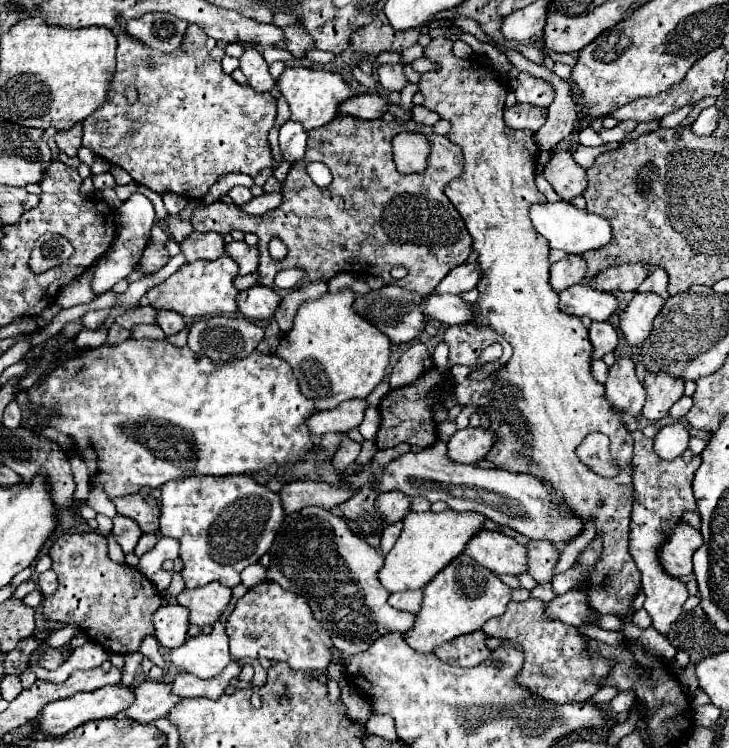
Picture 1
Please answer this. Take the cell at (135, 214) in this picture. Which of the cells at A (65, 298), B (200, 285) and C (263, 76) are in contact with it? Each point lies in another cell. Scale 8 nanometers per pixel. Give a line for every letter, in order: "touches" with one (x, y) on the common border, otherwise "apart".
A: touches (92, 280)
B: apart
C: apart

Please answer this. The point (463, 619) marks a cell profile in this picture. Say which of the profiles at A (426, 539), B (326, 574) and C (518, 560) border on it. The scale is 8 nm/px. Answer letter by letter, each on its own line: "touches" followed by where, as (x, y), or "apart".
A: touches (442, 568)
B: touches (412, 625)
C: touches (480, 563)

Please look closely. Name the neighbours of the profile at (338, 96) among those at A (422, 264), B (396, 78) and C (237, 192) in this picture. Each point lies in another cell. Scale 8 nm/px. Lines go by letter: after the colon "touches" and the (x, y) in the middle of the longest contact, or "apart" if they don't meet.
A: touches (322, 126)
B: apart
C: apart

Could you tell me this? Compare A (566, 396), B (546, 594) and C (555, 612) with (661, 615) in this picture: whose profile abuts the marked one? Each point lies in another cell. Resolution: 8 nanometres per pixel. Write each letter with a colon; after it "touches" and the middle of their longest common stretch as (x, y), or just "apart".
A: touches (631, 513)
B: apart
C: apart

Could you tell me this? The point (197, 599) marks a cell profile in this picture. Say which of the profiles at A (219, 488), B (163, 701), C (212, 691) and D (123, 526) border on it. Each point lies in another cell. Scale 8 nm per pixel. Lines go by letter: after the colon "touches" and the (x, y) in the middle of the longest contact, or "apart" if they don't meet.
A: touches (208, 583)
B: apart
C: apart
D: apart

